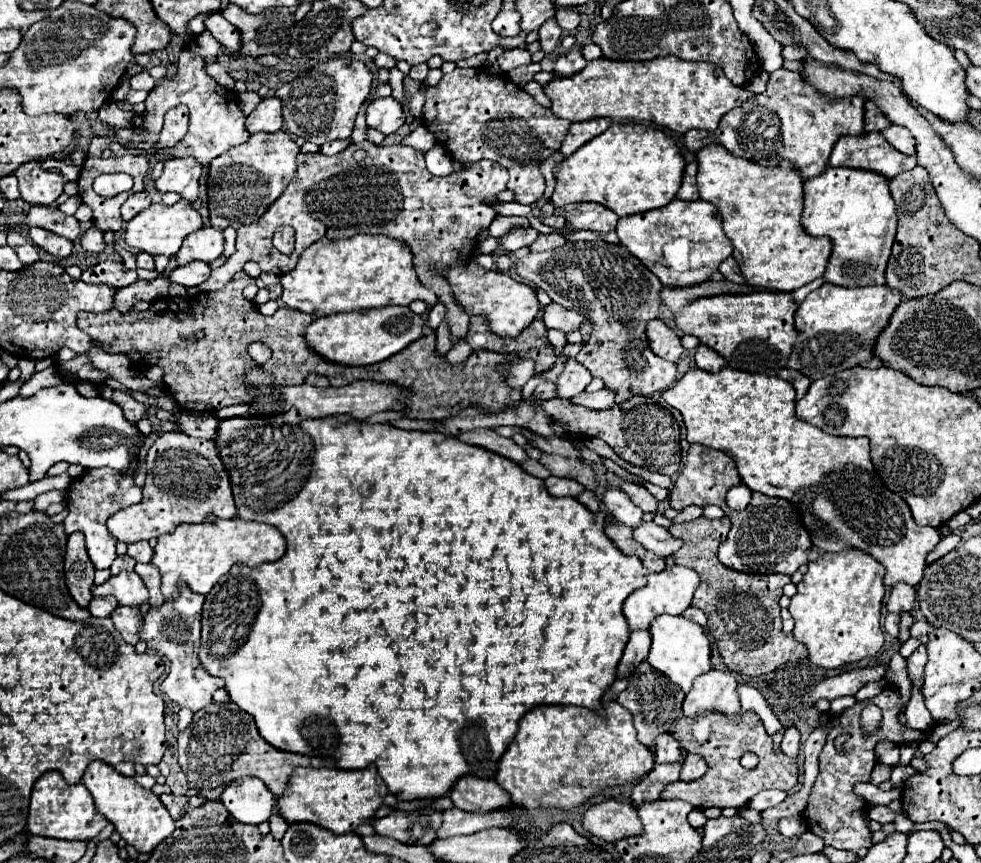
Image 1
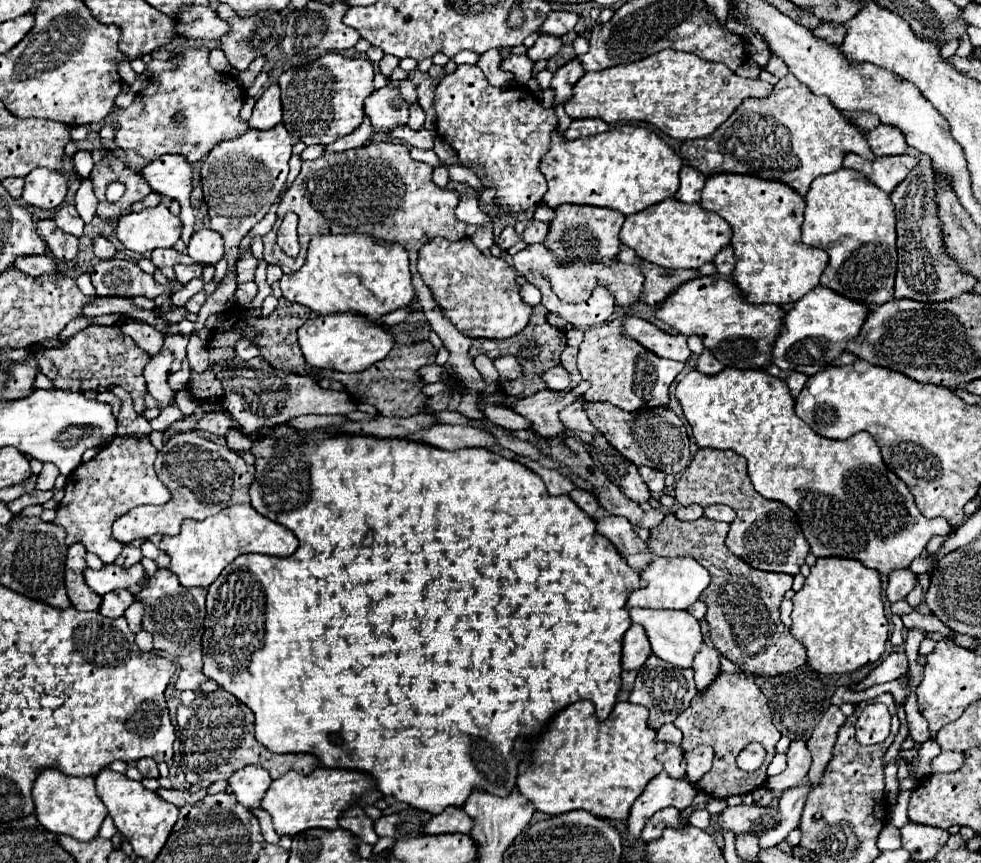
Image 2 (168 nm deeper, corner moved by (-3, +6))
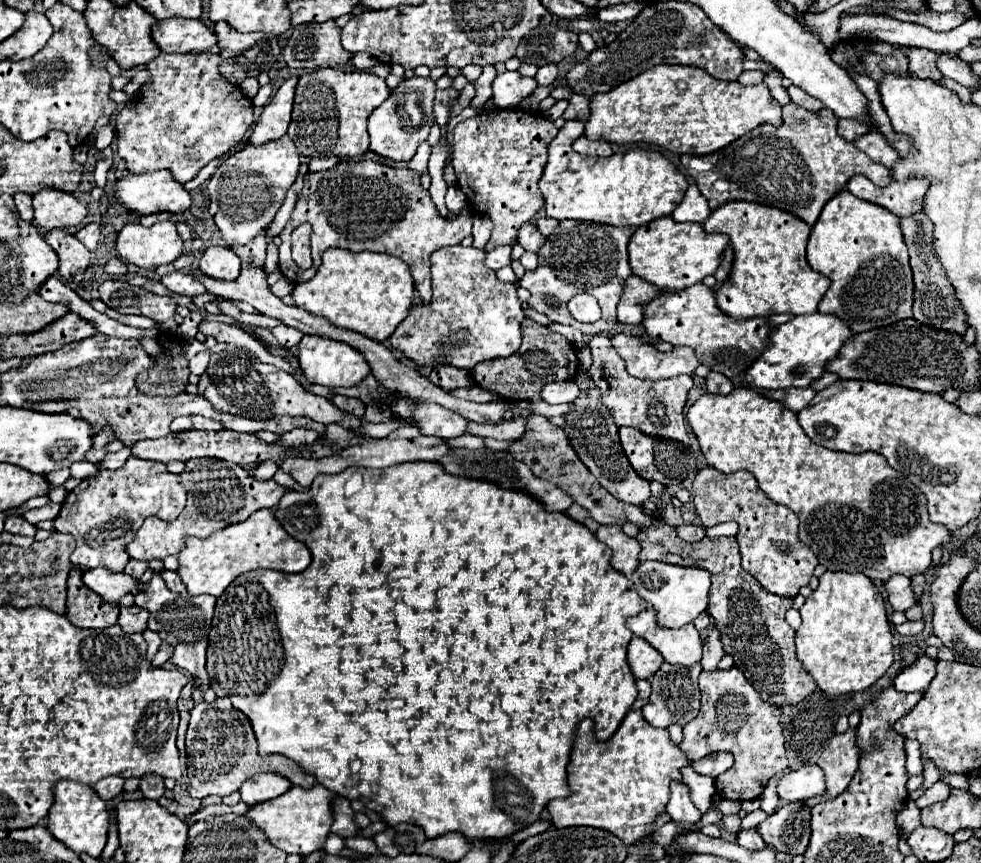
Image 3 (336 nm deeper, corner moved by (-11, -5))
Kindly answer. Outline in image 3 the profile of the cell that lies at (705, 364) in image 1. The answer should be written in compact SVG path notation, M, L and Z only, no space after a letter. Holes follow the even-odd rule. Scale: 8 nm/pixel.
M710 371L706 375L706 391L726 395L726 393L732 391L732 381L728 377L724 377L722 373L718 373L718 371Z

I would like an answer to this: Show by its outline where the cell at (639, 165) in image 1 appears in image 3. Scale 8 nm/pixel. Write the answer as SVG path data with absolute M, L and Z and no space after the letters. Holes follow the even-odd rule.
M568 119L548 145L548 163L540 179L540 191L546 199L546 215L558 221L578 219L608 223L616 227L640 227L652 219L670 215L682 203L688 181L678 167L658 151L630 149L610 157L584 157L572 149L572 143L584 134L585 123Z

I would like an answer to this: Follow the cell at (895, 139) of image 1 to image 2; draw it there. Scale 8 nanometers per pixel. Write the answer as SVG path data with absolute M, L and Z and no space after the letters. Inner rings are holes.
M878 124L870 132L864 132L864 136L866 136L874 156L904 154L904 150L908 148L906 140L902 138L902 132L898 132L898 128L894 128L894 126Z

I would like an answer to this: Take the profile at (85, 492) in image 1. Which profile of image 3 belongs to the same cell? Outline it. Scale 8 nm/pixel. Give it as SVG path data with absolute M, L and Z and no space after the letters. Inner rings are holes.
M130 457L116 471L100 469L94 477L82 479L62 503L62 511L54 519L54 529L60 533L70 533L76 539L76 549L70 555L74 565L82 565L86 569L106 567L118 573L124 571L130 559L126 545L130 539L134 539L142 519L156 515L166 521L174 521L182 513L184 505L186 491L164 463Z

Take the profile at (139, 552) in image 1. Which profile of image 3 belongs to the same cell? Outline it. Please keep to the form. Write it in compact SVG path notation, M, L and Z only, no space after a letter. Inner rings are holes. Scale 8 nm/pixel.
M162 569L162 579L166 581L166 585L172 589L172 591L178 591L178 593L186 593L186 587L184 583L180 581L180 575L176 571L168 571L168 569Z

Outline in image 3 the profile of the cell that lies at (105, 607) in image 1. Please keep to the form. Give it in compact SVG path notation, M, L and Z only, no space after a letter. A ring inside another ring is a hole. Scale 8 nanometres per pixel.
M120 607L118 625L122 627L122 631L126 631L126 633L140 633L140 631L146 629L146 621L148 621L148 611L146 609Z

